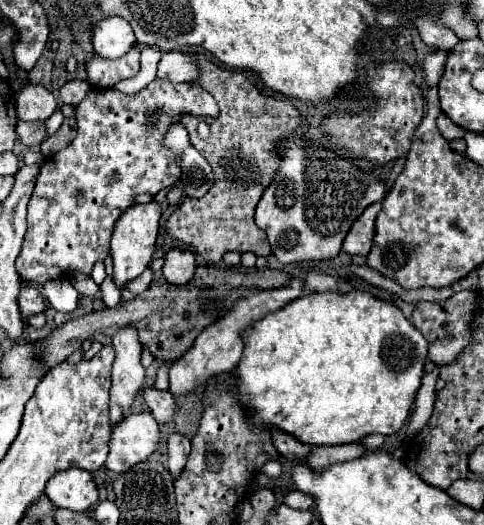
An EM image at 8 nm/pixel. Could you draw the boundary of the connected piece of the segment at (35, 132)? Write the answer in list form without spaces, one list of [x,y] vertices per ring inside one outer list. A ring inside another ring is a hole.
[[[19,121],[17,123],[17,135],[23,141],[23,145],[37,149],[45,139],[47,139],[47,129],[45,129],[45,121]]]

